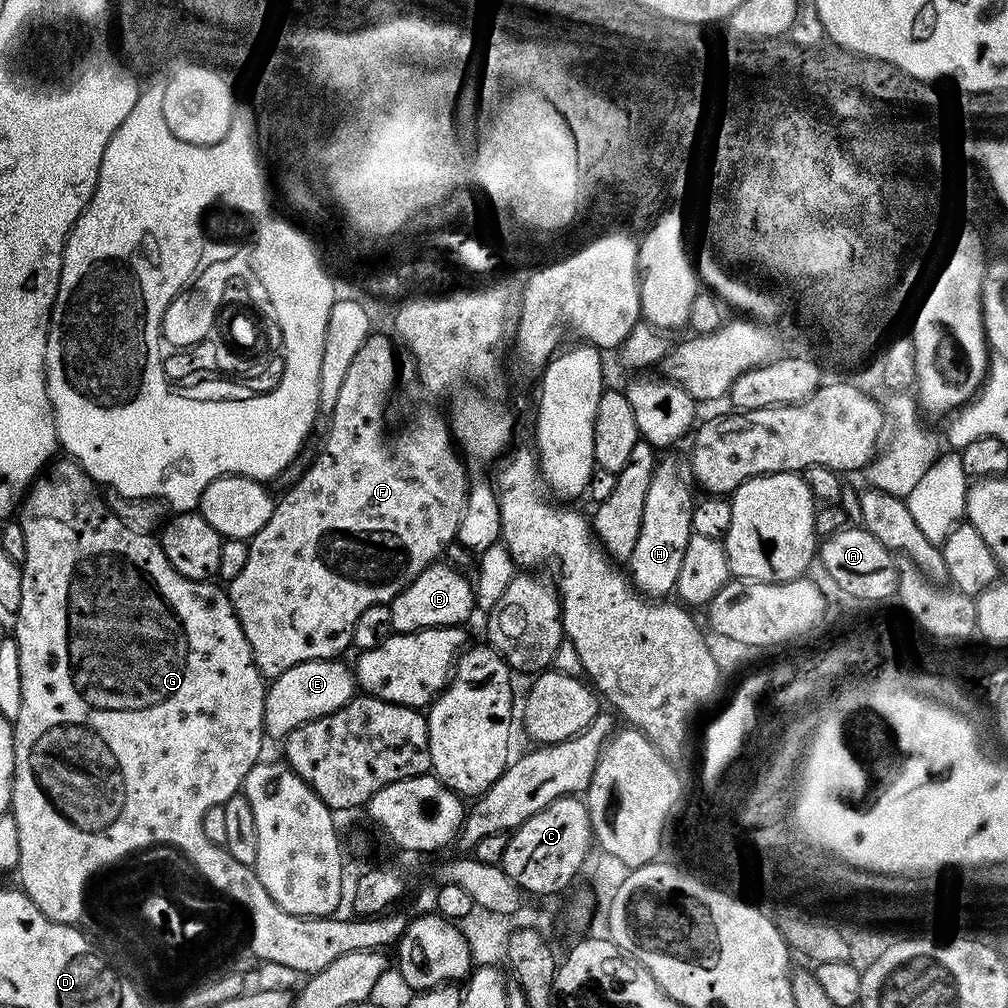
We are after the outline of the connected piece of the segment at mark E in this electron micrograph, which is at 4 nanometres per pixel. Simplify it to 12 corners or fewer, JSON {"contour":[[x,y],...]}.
{"contour":[[343,659],[290,666],[264,693],[264,731],[283,738],[357,695]]}

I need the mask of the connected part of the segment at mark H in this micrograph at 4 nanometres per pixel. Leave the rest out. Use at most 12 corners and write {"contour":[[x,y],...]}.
{"contour":[[661,459],[626,572],[667,597],[692,536],[685,469]]}

